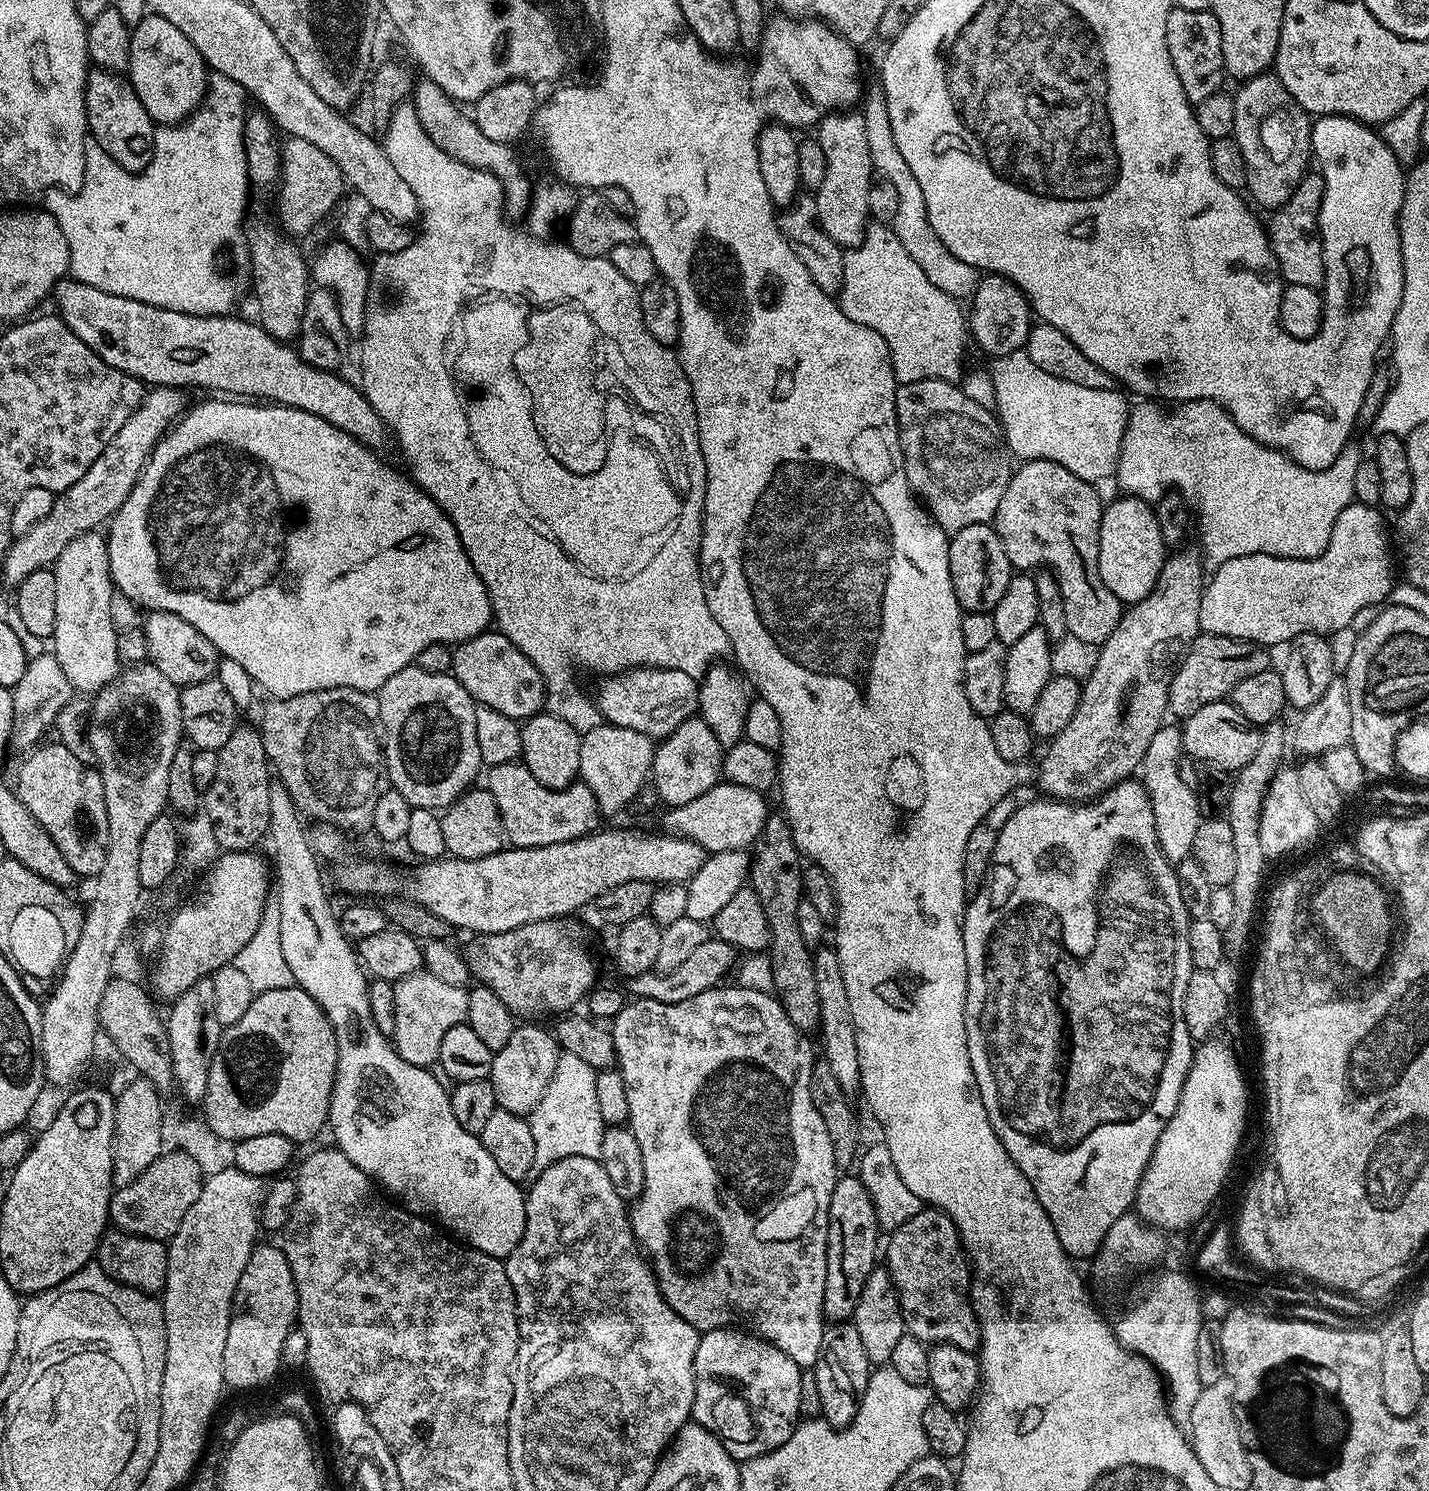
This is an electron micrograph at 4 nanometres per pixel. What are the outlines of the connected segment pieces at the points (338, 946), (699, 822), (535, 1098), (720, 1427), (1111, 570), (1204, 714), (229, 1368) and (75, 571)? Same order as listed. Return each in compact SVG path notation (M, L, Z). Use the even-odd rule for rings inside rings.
M273 782L270 786L270 826L268 827L266 840L267 843L272 843L272 856L270 855L270 858L274 867L274 894L278 898L278 914L282 914L282 954L286 957L286 963L290 965L290 974L294 974L298 987L306 990L306 994L310 994L310 998L314 998L314 1002L318 1002L318 1006L322 1006L322 1010L326 1014L326 1018L330 1022L338 1042L338 1066L336 1067L336 1077L332 1087L327 1123L330 1132L332 1128L333 1138L336 1139L333 1140L335 1147L339 1148L342 1154L346 1154L346 1158L350 1158L350 1162L354 1162L354 1166L358 1166L358 1170L362 1170L365 1174L372 1177L373 1181L378 1182L379 1187L385 1193L393 1192L397 1196L395 1199L413 1216L422 1216L435 1222L441 1229L451 1233L453 1237L466 1242L467 1247L476 1248L482 1254L506 1258L518 1246L518 1242L526 1230L525 1193L517 1181L506 1178L506 1174L502 1174L502 1170L498 1170L494 1158L490 1158L486 1146L482 1146L479 1135L462 1130L462 1125L458 1123L458 1118L454 1118L454 1110L450 1106L449 1089L447 1087L444 1089L431 1076L431 1071L428 1068L419 1068L403 1060L396 1052L396 1045L392 1043L391 1039L382 1030L378 1030L378 1024L374 1022L374 1014L370 1014L369 977L360 963L360 957L353 941L346 935L345 929L338 919L338 912L332 909L332 904L328 901L328 892L324 889L324 876L320 873L319 862L321 863L321 861L318 859L318 853L313 841L310 839L310 832L308 836L303 823L305 824L305 821L302 819L302 813L296 807L294 798L289 794L288 788L282 782Z
M721 782L706 790L702 798L694 798L694 802L686 802L677 808L669 807L664 816L663 827L669 833L698 842L698 846L702 846L708 854L739 848L748 850L755 845L770 815L764 799L765 793L758 790Z
M536 1022L521 1023L510 1034L510 1042L502 1046L492 1057L492 1075L494 1098L497 1108L510 1110L510 1114L527 1117L542 1102L546 1094L546 1086L550 1086L550 1078L554 1078L554 1066L558 1066L558 1058L562 1051L556 1042L555 1035L548 1032Z
M736 1326L712 1328L701 1335L694 1354L694 1406L692 1420L710 1430L738 1462L758 1458L786 1442L800 1423L801 1369L778 1346Z
M1124 494L1119 498L1121 500L1113 504L1104 504L1098 538L1098 570L1102 574L1102 582L1106 582L1121 605L1131 606L1154 590L1166 559L1166 545L1162 530L1158 530L1155 507L1137 496Z
M1227 699L1210 702L1210 706L1202 706L1202 710L1194 710L1194 714L1183 717L1180 728L1184 743L1182 752L1185 757L1193 756L1200 764L1218 766L1226 773L1235 774L1258 754L1260 733L1261 729Z
M276 1246L276 1248L257 1247L253 1251L250 1262L246 1262L246 1270L240 1279L240 1288L236 1292L234 1301L235 1312L230 1322L230 1330L226 1334L226 1350L224 1351L224 1378L223 1383L229 1388L260 1388L263 1384L268 1384L276 1376L276 1371L281 1371L282 1365L280 1362L280 1351L282 1350L282 1342L286 1342L286 1334L290 1334L294 1325L298 1320L298 1294L296 1293L296 1283L294 1283L294 1274L288 1265L288 1259L284 1257L283 1247Z
M100 530L83 532L76 536L58 554L54 565L58 594L55 608L58 622L54 622L51 643L56 643L54 654L66 670L73 689L80 694L95 694L115 680L122 671L122 661L116 637L118 629L112 624L110 602L114 595L114 585L108 561L108 541Z

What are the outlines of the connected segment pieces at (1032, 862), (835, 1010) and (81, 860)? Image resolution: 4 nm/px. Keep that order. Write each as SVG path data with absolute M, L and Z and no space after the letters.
M1139 779L1124 780L1103 796L1087 802L1039 799L1029 804L1021 803L1010 822L998 829L988 879L967 901L964 910L968 971L964 1025L970 1066L974 1070L990 1126L994 1126L994 1134L998 1134L1018 1170L1022 1170L1030 1186L1034 1186L1034 1194L1038 1194L1038 1202L1042 1202L1042 1210L1046 1210L1054 1226L1054 1234L1058 1234L1058 1242L1062 1242L1069 1256L1092 1258L1100 1250L1110 1226L1135 1205L1138 1186L1154 1154L1154 1146L1178 1106L1182 1086L1192 1065L1194 1042L1186 1030L1182 1014L1186 982L1190 982L1190 974L1194 971L1188 933L1190 917L1179 889L1179 874L1173 861L1167 860L1160 849L1154 810L1148 801L1148 791Z
M820 946L812 957L814 978L818 982L820 999L820 1027L818 1037L824 1043L822 1058L830 1066L838 1086L849 1094L860 1092L860 1067L858 1066L858 1038L854 1034L854 1018L850 1014L850 997L846 994L846 982L842 982L842 962L838 962L835 947Z
M41 743L25 755L28 757L14 779L14 791L26 810L42 822L46 834L54 838L77 877L94 878L102 870L108 853L108 819L100 773L95 767L74 758L66 746L51 743Z

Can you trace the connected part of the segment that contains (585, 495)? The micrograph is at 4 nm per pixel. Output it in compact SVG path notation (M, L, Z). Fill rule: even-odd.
M405 102L405 103L403 103L403 104L399 104L399 106L397 106L397 108L396 108L396 109L395 109L395 110L394 110L394 114L393 114L393 115L392 115L392 121L391 121L391 122L390 122L390 126L389 126L389 127L388 127L388 130L387 130L387 132L385 132L385 133L383 133L383 136L382 136L382 143L383 143L383 145L384 145L384 153L385 153L385 154L387 154L387 155L388 155L388 157L389 157L389 158L390 158L390 163L392 163L392 164L393 164L393 165L394 165L394 170L398 170L398 175L400 175L400 177L402 177L402 178L406 178L406 182L410 182L410 190L414 190L414 194L415 194L415 195L416 195L416 197L417 197L417 198L418 198L418 202L419 202L419 203L420 203L420 210L421 210L421 213L422 213L422 221L423 221L423 220L424 220L424 224L425 224L425 228L424 228L424 233L422 233L422 234L421 234L421 236L420 236L420 233L419 233L419 235L417 235L417 236L416 236L416 237L415 237L415 239L413 239L413 242L412 242L412 244L411 244L411 245L410 245L410 246L406 246L406 250L398 250L398 251L397 251L397 252L386 252L386 253L383 253L383 254L380 254L380 255L377 255L377 256L376 256L376 257L375 257L375 259L376 259L376 265L375 265L375 264L374 264L374 263L373 263L373 264L372 264L372 265L371 265L371 268L370 268L370 276L371 276L371 279L372 279L372 280L373 280L373 281L376 281L376 280L381 280L381 282L382 282L382 283L384 283L384 284L393 284L393 286L394 286L394 287L396 287L396 301L394 301L394 302L393 302L393 304L384 304L384 305L380 305L380 304L376 304L376 302L372 302L372 303L369 303L369 306L368 306L368 313L367 313L367 314L366 314L366 322L365 322L365 323L364 323L364 334L363 334L363 336L361 336L361 337L359 337L359 340L358 340L358 344L360 344L360 380L359 380L359 379L358 379L358 384L359 384L359 387L360 387L360 388L361 388L361 389L362 389L362 391L363 391L363 394L364 394L364 396L365 396L365 397L366 397L366 398L367 398L367 399L368 399L368 401L369 401L369 402L370 402L370 406L374 406L374 410L375 410L375 411L376 411L376 413L377 413L377 414L379 414L379 415L380 415L380 416L381 416L381 417L382 417L382 419L384 419L384 422L385 422L385 425L387 425L387 427L388 427L388 428L389 428L389 429L391 429L391 431L392 431L392 428L393 428L393 430L394 430L394 431L396 431L396 436L397 436L397 438L398 438L398 439L400 439L400 448L401 448L401 450L402 450L402 451L404 451L404 456L405 456L405 458L406 458L406 459L408 459L408 464L409 464L409 466L410 466L410 467L412 467L412 472L411 472L411 471L410 471L410 476L411 476L411 479L412 479L412 480L413 480L413 481L415 481L415 483L417 483L417 484L419 484L419 485L420 485L420 487L421 487L421 488L423 488L423 489L424 489L424 491L425 491L425 492L427 492L427 493L428 493L428 495L429 495L429 496L431 496L431 497L432 497L432 499L433 499L433 500L435 500L435 501L437 501L437 502L438 502L438 503L439 503L439 505L440 505L440 508L441 508L441 509L443 509L443 511L444 511L444 512L445 512L445 514L447 514L447 516L448 516L448 517L449 517L449 518L451 518L451 519L452 519L452 521L453 521L453 522L454 522L454 526L455 526L455 527L456 527L456 529L457 529L457 530L458 530L458 538L459 538L459 539L460 539L460 541L461 541L461 542L462 542L462 546L463 546L463 547L464 547L464 549L465 549L465 550L466 550L466 554L467 554L467 555L468 555L468 557L469 557L469 558L470 558L470 562L471 562L471 563L472 563L472 565L473 565L473 566L474 566L474 570L475 570L475 571L476 571L476 572L477 572L477 573L478 573L478 575L480 575L480 577L481 577L481 578L482 578L482 582L483 582L483 583L484 583L484 585L485 585L485 586L486 586L486 590L487 590L487 591L488 591L488 597L489 597L489 598L490 598L490 602L491 602L491 603L492 603L492 614L493 614L493 617L494 617L494 624L495 624L495 627L496 627L496 628L497 628L497 629L499 629L499 631L501 631L501 632L503 632L503 633L504 633L504 636L505 636L505 637L506 637L506 638L510 638L510 642L514 642L514 646L518 646L518 650L522 650L522 654L526 654L526 658L530 658L530 662L534 662L534 666L535 666L535 667L536 667L536 669L538 669L538 671L539 671L539 672L540 672L540 673L542 673L542 674L543 674L543 675L544 675L544 686L545 686L545 689L546 689L546 708L547 708L547 711L548 711L548 712L549 712L549 713L551 713L551 715L553 715L553 716L561 716L561 718L563 718L563 719L564 719L564 720L565 720L565 721L566 721L566 722L570 722L570 726L574 726L574 727L575 727L575 728L576 728L576 731L577 731L577 732L579 732L579 733L581 733L581 734L583 734L583 733L586 733L586 732L588 732L588 731L590 731L590 730L591 730L591 728L597 728L597 726L599 726L599 725L600 725L600 723L602 723L602 717L601 717L601 714L600 714L600 710L599 710L599 707L597 707L597 705L596 705L596 704L595 704L595 703L593 703L593 701L592 701L592 704L591 704L591 702L590 702L590 701L588 701L588 700L587 700L587 698L586 698L586 697L584 697L584 696L583 696L583 694L582 694L582 693L580 693L580 692L579 692L579 690L578 690L578 689L576 689L576 684L575 684L575 682L574 682L574 681L572 681L572 667L576 667L576 668L585 668L585 670L586 670L586 671L588 671L588 672L600 672L600 673L599 673L599 674L619 674L619 673L621 673L621 672L624 672L624 671L625 671L625 670L626 670L626 669L627 669L627 668L669 668L669 669L670 669L670 670L682 670L682 674L690 674L690 675L691 675L691 676L695 676L695 677L697 677L697 678L700 678L700 677L703 677L703 675L704 675L704 673L705 673L705 672L707 672L707 671L708 671L708 669L709 669L709 668L711 668L711 667L712 667L712 665L713 665L713 664L715 664L715 663L717 663L717 660L718 660L718 658L724 658L724 656L725 656L725 657L727 657L727 656L728 656L728 655L729 655L729 652L730 652L730 649L729 649L729 647L728 647L728 639L727 639L727 638L726 638L726 630L722 630L722 626L718 626L718 621L716 621L716 620L715 620L715 618L714 618L714 614L710 614L710 606L706 606L706 594L705 594L705 593L704 593L704 587L703 587L703 586L702 586L702 578L701 578L701 577L700 577L700 535L701 535L701 534L702 534L702 501L703 501L703 498L704 498L704 475L705 475L705 474L706 474L706 462L705 462L705 461L704 461L704 459L703 459L703 458L702 458L702 450L701 450L701 449L700 449L700 443L699 443L699 442L698 442L698 434L697 434L697 433L696 433L696 425L695 425L695 423L694 423L694 417L695 417L695 414L696 414L696 403L695 403L695 402L694 402L694 394L693 394L693 393L692 393L692 387L691 387L691 386L690 386L690 382L689 382L689 381L688 381L688 375L686 375L686 374L685 374L685 373L684 373L684 371L683 371L683 370L682 370L682 366L681 366L681 365L680 365L680 357L679 357L679 355L677 355L677 353L676 353L676 352L675 352L675 351L673 351L673 349L672 349L672 348L671 348L671 347L669 347L669 345L667 345L667 344L663 344L663 343L662 343L662 342L658 342L658 338L654 338L654 334L650 334L650 330L646 330L646 322L642 322L642 310L641 310L641 309L640 309L640 294L639 294L639 291L638 291L638 288L637 288L637 285L635 285L635 284L631 284L631 283L630 283L630 282L626 282L626 278L622 278L622 274L621 274L621 273L620 273L620 272L619 272L619 270L618 270L618 269L616 269L616 268L615 268L615 266L614 266L614 265L612 265L612 263L611 263L611 262L610 262L610 261L608 261L608 257L607 257L607 256L583 256L583 255L582 255L582 254L578 254L578 253L577 253L577 252L575 252L575 251L574 251L574 249L573 249L573 248L570 248L570 247L568 247L568 245L567 245L567 243L564 243L564 242L560 242L560 244L547 244L547 243L548 243L548 242L549 242L549 241L548 241L548 240L547 240L547 239L544 239L544 238L537 238L537 237L535 237L535 236L533 236L533 235L531 235L531 234L525 234L525 233L524 233L524 232L523 232L523 234L524 234L524 236L523 236L523 234L522 234L522 233L520 233L520 232L515 232L515 230L514 230L514 229L512 229L512 228L511 228L511 226L510 226L510 225L508 225L508 224L507 224L507 222L508 222L508 223L509 223L509 221L508 221L508 220L507 220L507 219L506 219L506 213L505 213L505 210L504 210L504 187L503 187L503 186L502 186L502 182L501 182L501 181L500 181L500 180L499 180L499 178L497 178L497 176L495 176L495 175L494 175L494 174L493 174L493 172L488 172L488 171L487 171L487 169L485 169L485 168L480 168L480 167L476 167L476 166L474 166L474 165L470 165L470 164L468 164L468 163L467 163L467 162L466 162L466 161L462 161L462 160L459 160L459 159L458 159L458 158L456 158L456 157L454 157L454 156L452 156L452 155L450 155L450 153L449 153L449 152L448 152L448 151L447 151L447 150L445 150L445 149L444 149L444 148L440 148L440 147L439 147L439 145L437 145L437 144L436 144L436 143L435 143L435 141L433 141L433 140L432 140L432 139L431 139L431 137L429 137L429 136L428 136L428 134L427 134L427 132L426 132L426 130L425 130L425 129L424 129L424 126L423 126L423 124L422 124L422 122L421 122L421 121L420 121L420 119L419 119L419 117L417 117L417 116L416 116L416 105L415 105L415 103L412 103L412 102ZM480 287L481 287L481 288L483 288L483 289L488 289L488 288L494 288L494 289L507 289L507 290L509 290L509 291L513 291L513 292L522 292L522 294L531 294L531 295L534 295L534 296L537 296L537 297L538 297L538 299L540 299L540 300L548 300L548 299L549 299L549 298L553 298L553 296L555 296L555 295L560 295L560 294L563 294L563 296L571 296L571 297L573 297L573 298L576 298L576 299L578 299L578 300L579 300L579 301L581 301L581 302L582 302L582 306L584 306L584 307L585 307L585 312L584 312L584 314L586 314L586 315L590 315L590 316L591 316L591 317L592 317L592 319L591 319L591 322L592 322L592 324L597 324L597 323L600 323L600 327L602 327L602 328L604 328L604 330L605 330L605 332L604 332L604 336L596 336L596 340L592 340L592 348L588 348L588 352L584 352L584 348L580 348L580 344L584 344L584 340L580 340L580 336L584 336L584 332L564 332L564 336L560 336L560 340L556 340L556 336L552 336L552 340L548 340L548 332L544 332L544 336L520 336L520 352L519 352L519 353L517 353L517 357L516 357L516 360L511 360L511 355L512 355L512 349L513 349L513 345L514 345L514 343L513 343L513 340L512 340L512 339L510 339L510 338L508 338L508 337L507 337L507 336L506 336L506 335L503 335L503 334L497 334L497 336L492 336L492 334L494 334L494 328L493 328L493 327L492 327L492 326L491 326L491 324L490 324L490 323L489 323L489 320L463 320L463 319L462 319L462 317L461 317L461 311L460 311L460 309L458 309L458 307L457 307L457 305L458 305L458 302L460 302L460 301L461 301L461 299L462 299L462 296L463 296L463 295L464 295L464 294L465 294L465 293L471 293L471 291L472 291L472 289L474 289L474 288L480 288ZM624 355L625 355L625 356L627 356L627 357L628 357L628 362L629 362L629 363L630 363L630 364L632 364L632 367L633 367L633 368L636 368L636 372L640 372L640 375L642 375L642 376L644 376L644 378L645 378L645 379L646 379L646 380L648 380L648 381L649 381L649 388L651 388L651 393L652 393L652 395L653 395L653 398L654 398L654 400L655 400L655 407L656 407L656 408L657 408L657 409L659 409L659 411L660 411L660 412L661 412L661 413L662 413L662 411L664 411L664 412L665 412L665 414L666 414L666 415L668 415L668 416L669 416L669 418L670 418L670 419L672 419L672 422L671 422L671 421L670 421L670 424L671 424L671 427L672 427L672 428L673 428L673 429L674 429L674 436L675 436L675 439L676 439L676 440L677 440L677 441L678 441L678 439L680 439L680 452L681 452L681 454L682 454L682 455L684 455L684 472L685 472L685 474L686 474L686 475L688 475L688 476L689 476L689 480L688 480L688 493L687 493L687 492L686 492L686 491L685 491L685 492L684 492L684 493L683 493L683 496L682 496L682 498L683 498L683 504L682 504L682 507L681 507L681 509L680 509L680 521L679 521L679 522L678 522L678 524L675 524L675 526L674 526L674 530L670 530L670 534L666 534L666 538L665 538L665 537L664 537L664 534L654 534L654 506L656 506L656 504L658 504L658 465L659 465L659 464L661 464L661 463L662 463L662 460L661 460L661 457L660 457L660 456L659 456L659 455L656 455L656 456L655 456L655 457L654 457L654 459L653 459L653 460L646 460L646 450L647 450L647 449L648 449L648 447L649 447L649 445L648 445L648 444L647 444L647 443L644 443L644 442L641 442L641 441L637 441L637 442L635 442L635 443L632 443L632 444L628 444L628 448L616 448L616 480L596 480L596 482L592 482L592 480L584 480L584 486L570 486L570 484L572 484L572 482L570 482L570 480L574 480L574 478L570 478L570 476L568 476L568 472L564 472L564 469L563 469L563 468L559 468L559 465L555 465L555 464L554 464L554 460L553 460L553 458L552 458L552 456L560 456L560 458L562 458L562 460L564 460L564 462L566 462L566 464L570 464L570 468L574 468L574 470L578 470L578 472L590 472L590 470L594 470L594 468L598 468L598 466L600 466L600 462L602 462L602 456L604 456L604 448L602 448L602 446L600 446L600 448L598 448L598 438L596 438L596 436L598 436L598 430L594 430L594 428L598 428L598 420L592 420L592 418L594 418L594 406L592 406L592 414L590 414L590 398L594 398L594 396L592 396L592 392L590 392L590 378L588 378L588 372L584 372L584 370L582 370L582 372L580 372L580 362L582 362L582 356L624 356ZM552 434L558 434L558 446L557 446L557 448L555 448L555 449L554 449L554 450L553 450L553 452L552 452L552 456L551 456L551 455L550 455L550 454L549 454L549 451L548 451L548 449L547 449L547 443L546 443L546 442L545 442L545 441L544 441L544 440L547 440L547 438L548 438L548 437L549 437L549 436L551 436L551 435L552 435Z

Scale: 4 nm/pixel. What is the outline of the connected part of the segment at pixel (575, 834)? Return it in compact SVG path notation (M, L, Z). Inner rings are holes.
M522 762L493 764L487 769L488 793L498 802L498 814L502 818L507 843L514 848L554 846L558 842L577 840L601 827L602 813L590 786L583 782L568 788L547 788L530 774Z

